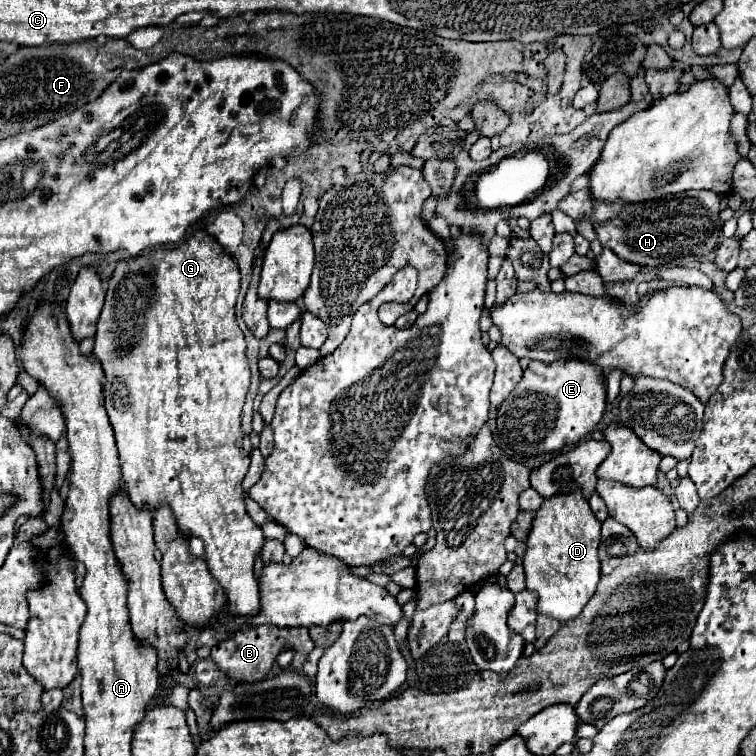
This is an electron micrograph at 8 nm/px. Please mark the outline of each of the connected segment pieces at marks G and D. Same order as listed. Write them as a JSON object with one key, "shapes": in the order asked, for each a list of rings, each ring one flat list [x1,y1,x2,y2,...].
{"shapes":[[[194,232,188,236,182,244,174,248,154,248,138,258,130,258,124,262,116,264,116,270,110,278,108,292,106,292,106,302,98,320,98,332,94,336,94,356,100,360,104,368,104,394,106,394,106,412,110,416,112,428,116,432,116,444,120,452,120,464,122,464,122,480,124,488,134,502,136,508,148,508,148,510,158,510,160,506,170,506,178,530,182,534,192,534,198,536,204,542,204,560,212,572,212,576,222,584,226,598,228,598,228,614,234,618,240,616,256,616,260,612,260,588,258,580,254,576,254,560,260,556,262,546,264,546,264,534,258,528,258,524,246,514,244,506,244,490,242,490,242,480,248,472,250,466,250,456,242,448,242,428,240,428,240,412,244,406,244,398,250,386,250,366,248,360,244,358,246,352,246,342,244,334,236,322,234,316,234,306,240,290,240,272,232,256,224,252,224,248,208,234,208,232]],[[580,490,568,496,552,496,542,502,526,540,528,548,524,554,526,590,538,594,538,614,558,622,568,622,582,612,602,576,598,544,600,522]]]}

